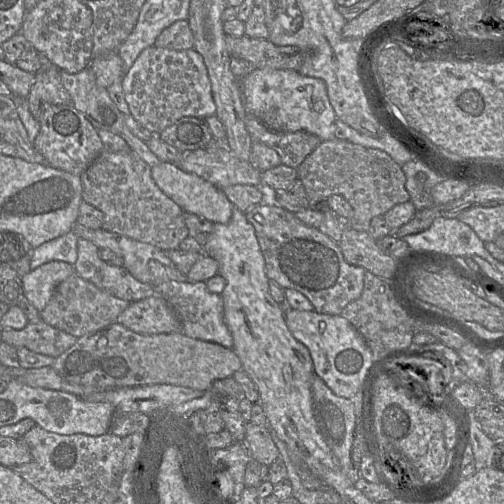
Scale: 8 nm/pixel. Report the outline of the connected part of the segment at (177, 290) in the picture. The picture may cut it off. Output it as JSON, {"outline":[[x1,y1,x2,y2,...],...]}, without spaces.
{"outline":[[157,260,148,261,148,269,153,277,153,288,157,295,171,306,181,323,181,332,191,338,233,348,233,336,224,321,223,298,208,290,205,282,177,282,167,276,165,266]]}

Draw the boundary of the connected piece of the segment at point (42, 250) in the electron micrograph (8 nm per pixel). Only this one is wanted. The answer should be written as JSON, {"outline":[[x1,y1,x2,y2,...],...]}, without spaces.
{"outline":[[71,230,36,247,30,270,50,261,64,261,74,266,78,258,78,239,79,237]]}

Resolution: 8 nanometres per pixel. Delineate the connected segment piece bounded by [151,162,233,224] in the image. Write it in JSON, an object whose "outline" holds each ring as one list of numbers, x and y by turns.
{"outline":[[160,162,151,168,151,175,160,190,184,212,203,216,213,223,226,224,231,220,233,204,224,191,204,178,180,169,176,164]]}

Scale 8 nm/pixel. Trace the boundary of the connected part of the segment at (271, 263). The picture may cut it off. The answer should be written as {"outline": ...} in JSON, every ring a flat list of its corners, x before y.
{"outline":[[269,199,251,208,245,213,247,220,255,229,262,254,265,259,267,277,284,289,295,289,305,295,318,313,341,315,342,310,352,301,361,297,364,288,366,270,363,267,349,264,339,244,322,233,318,228,310,227,292,213]]}

